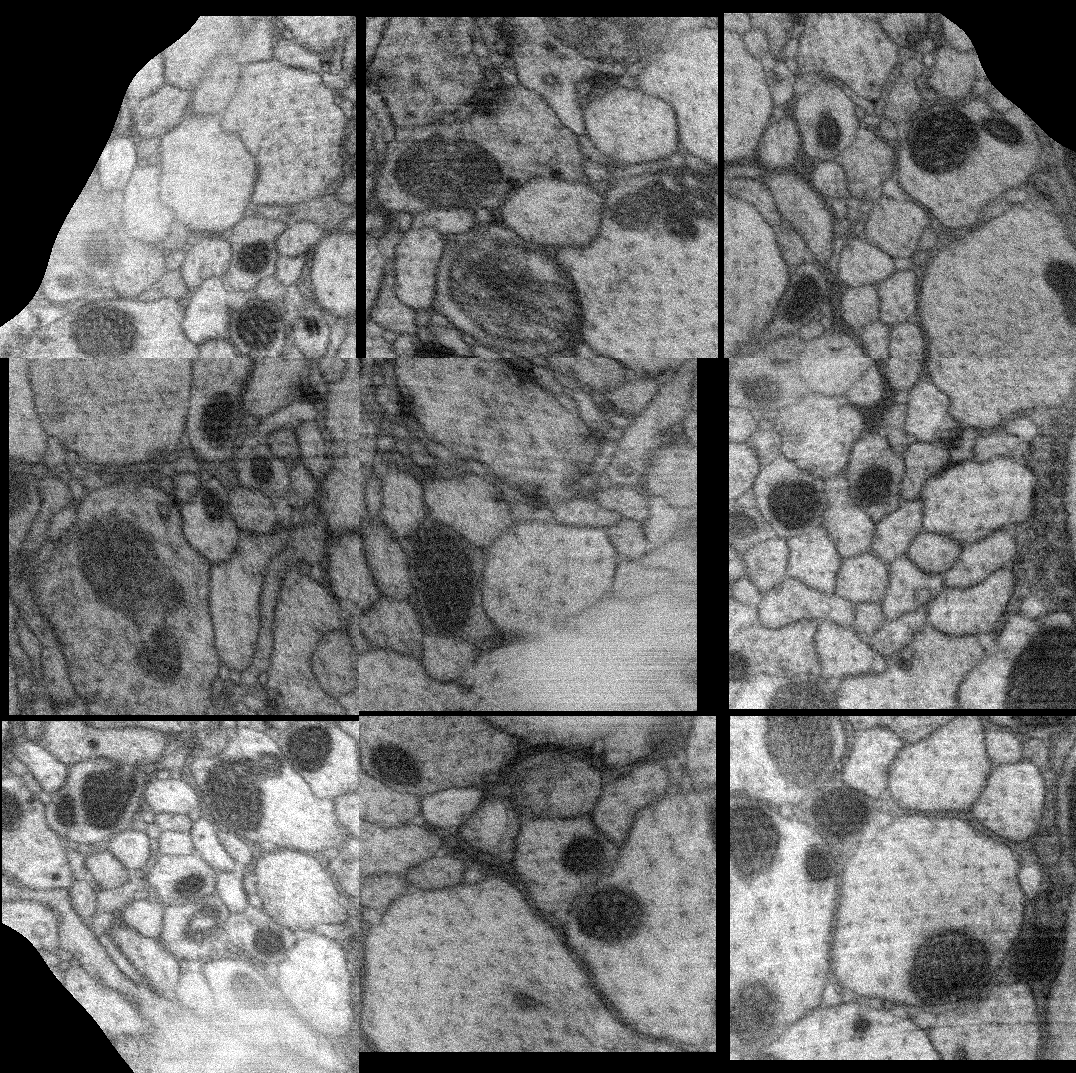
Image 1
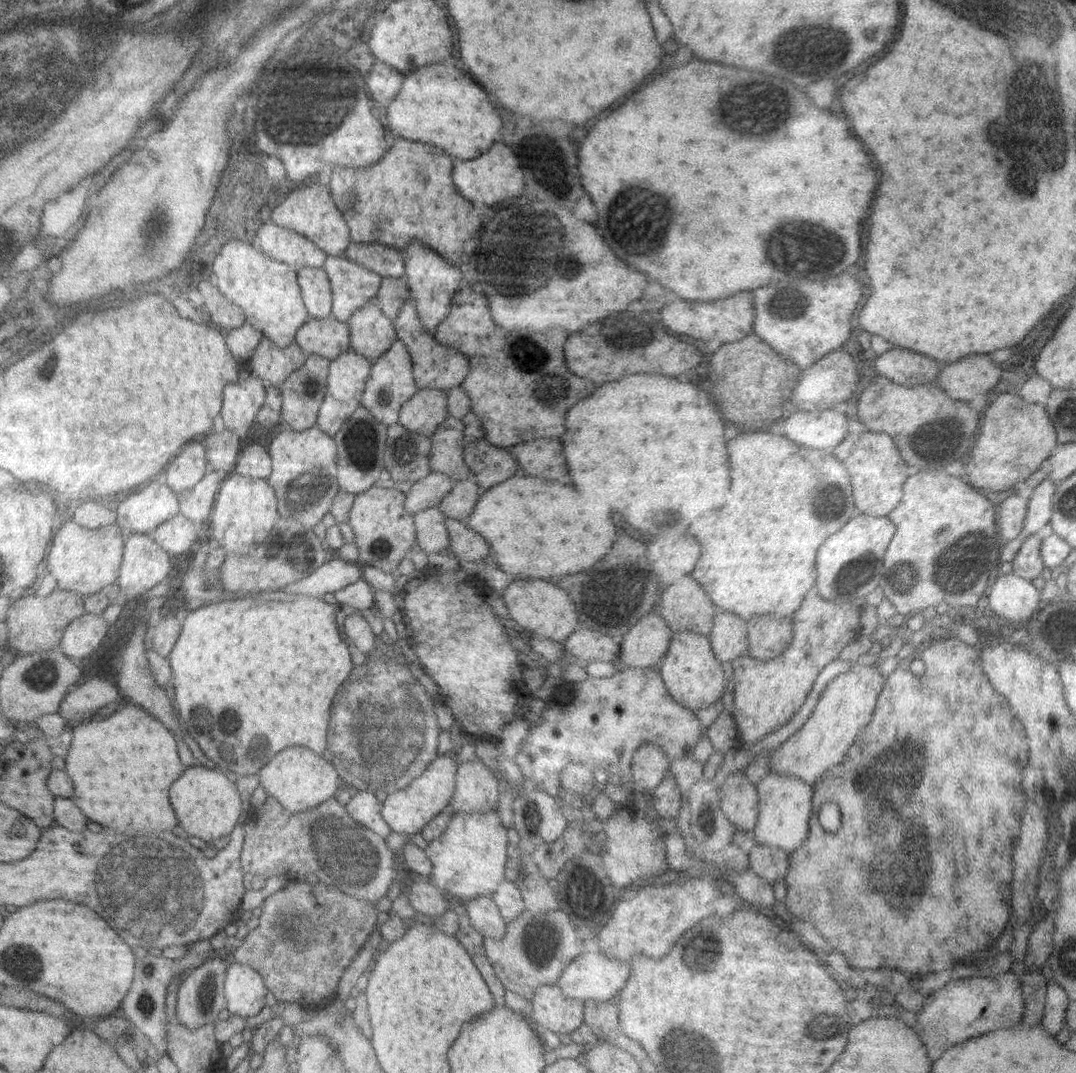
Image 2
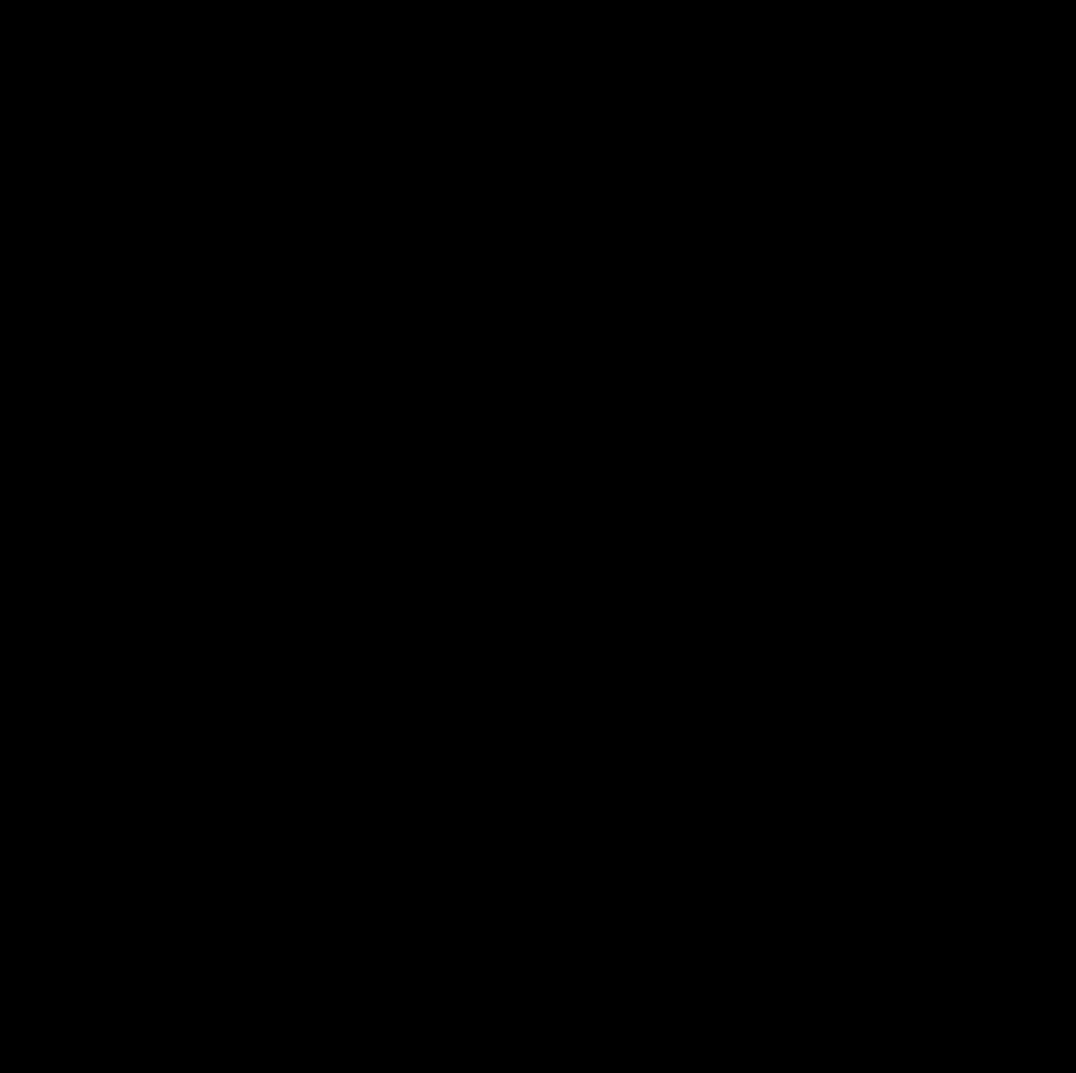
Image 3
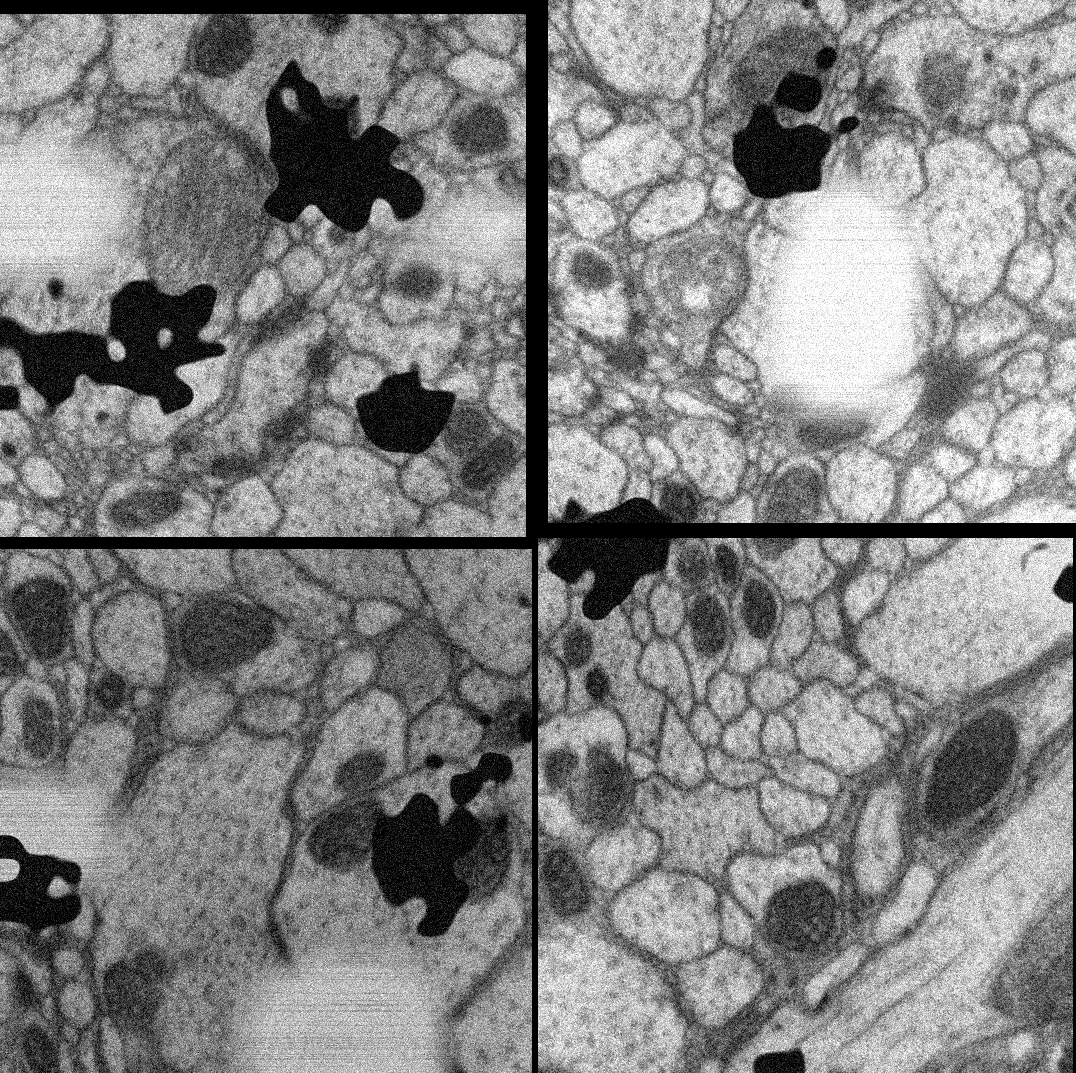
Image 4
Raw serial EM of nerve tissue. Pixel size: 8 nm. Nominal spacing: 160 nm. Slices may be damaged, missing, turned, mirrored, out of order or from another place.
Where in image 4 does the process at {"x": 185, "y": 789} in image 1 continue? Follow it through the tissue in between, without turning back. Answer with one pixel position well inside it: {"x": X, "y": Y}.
{"x": 46, "y": 481}

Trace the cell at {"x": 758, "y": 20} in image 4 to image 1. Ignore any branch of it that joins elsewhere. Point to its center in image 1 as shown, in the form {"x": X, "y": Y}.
{"x": 424, "y": 71}

